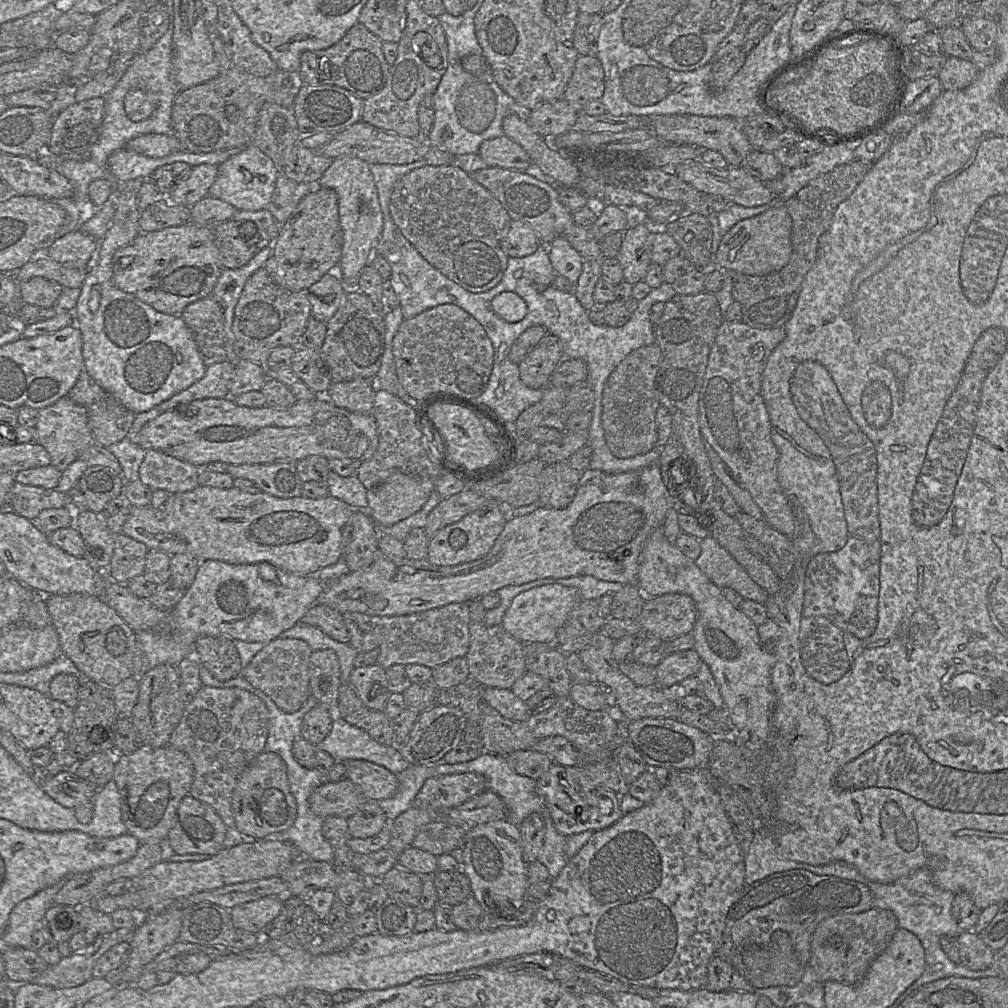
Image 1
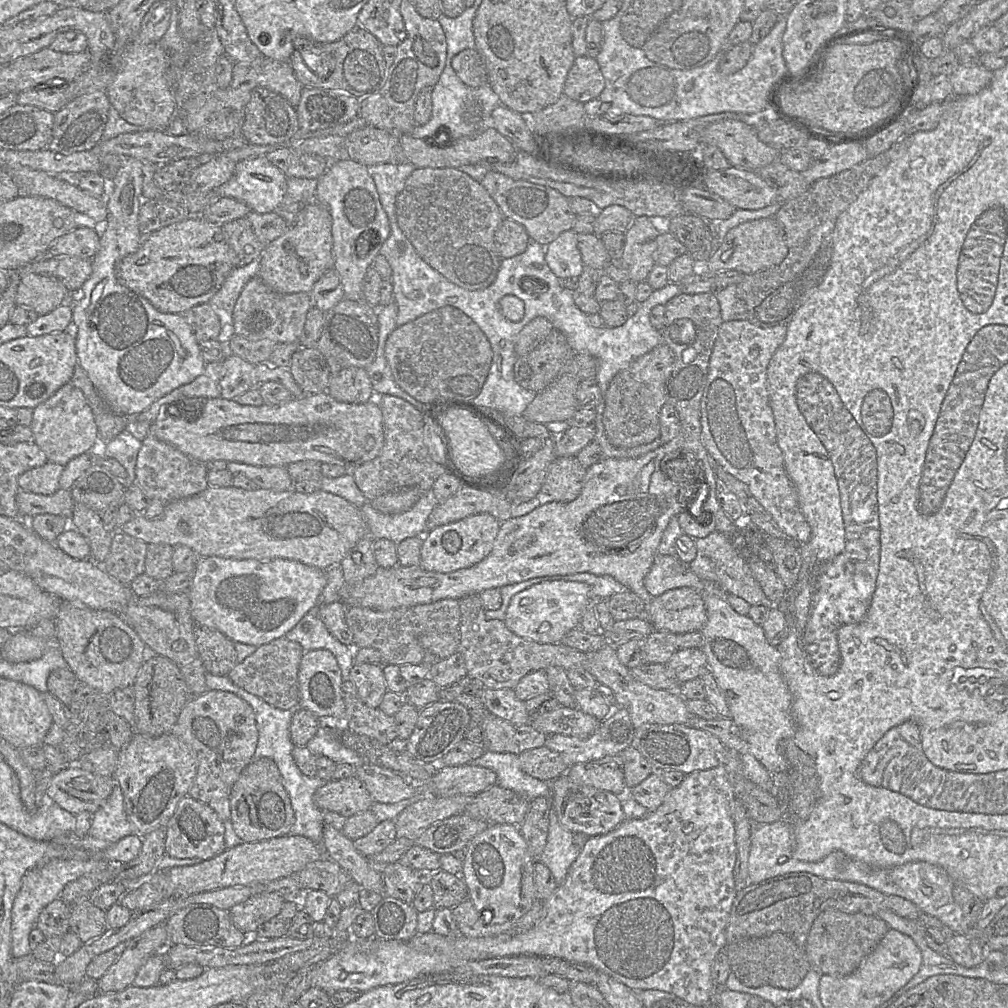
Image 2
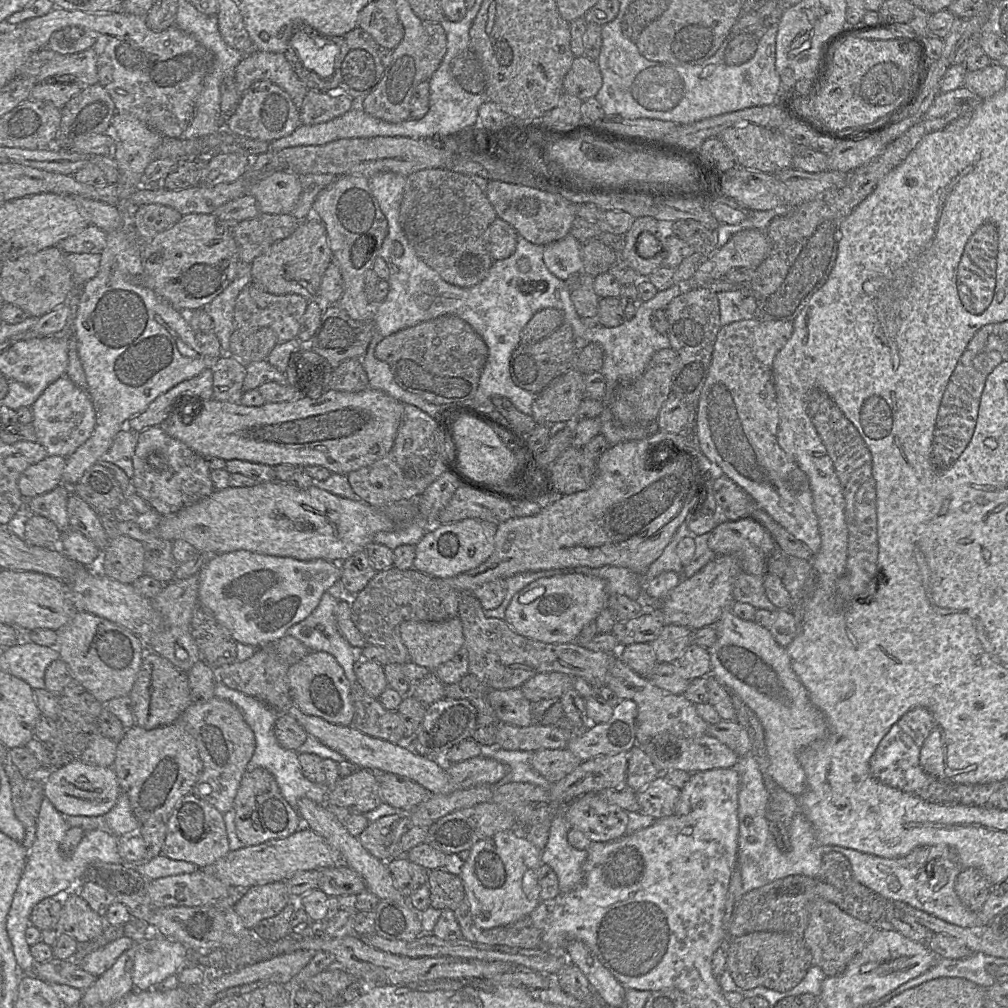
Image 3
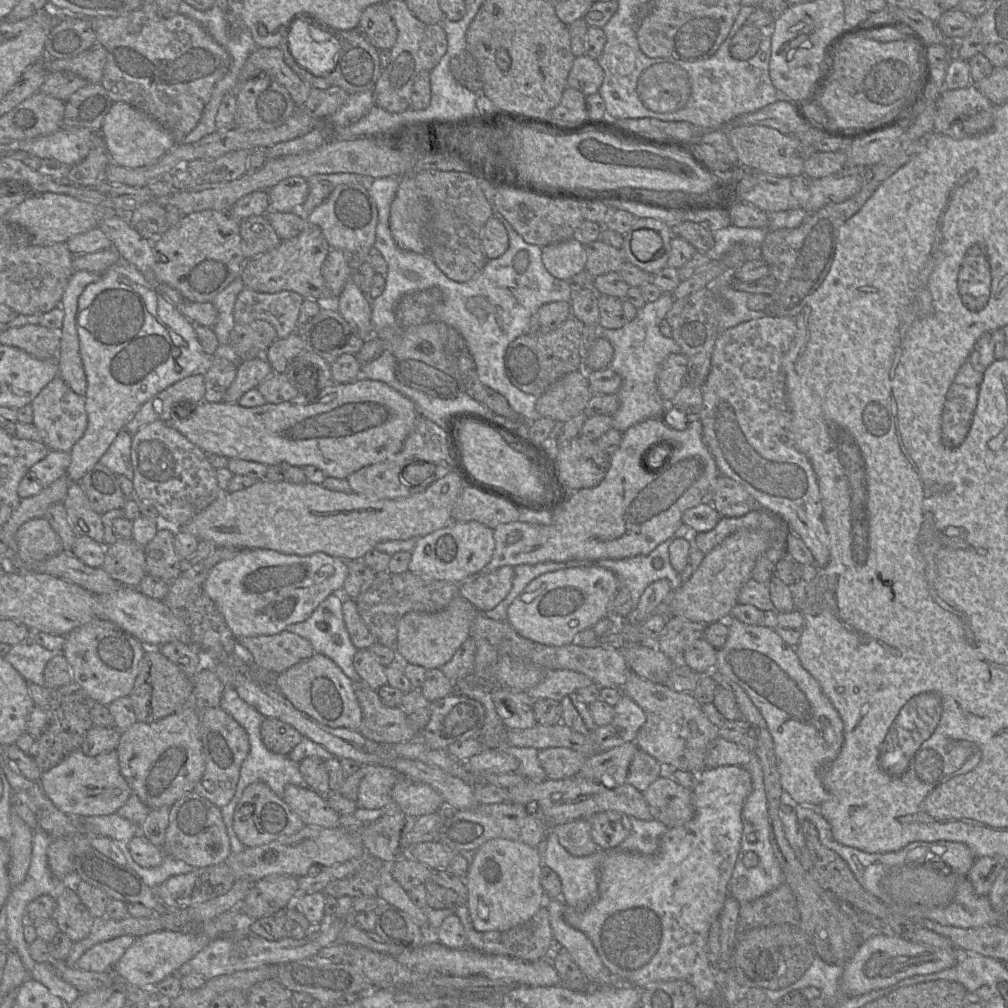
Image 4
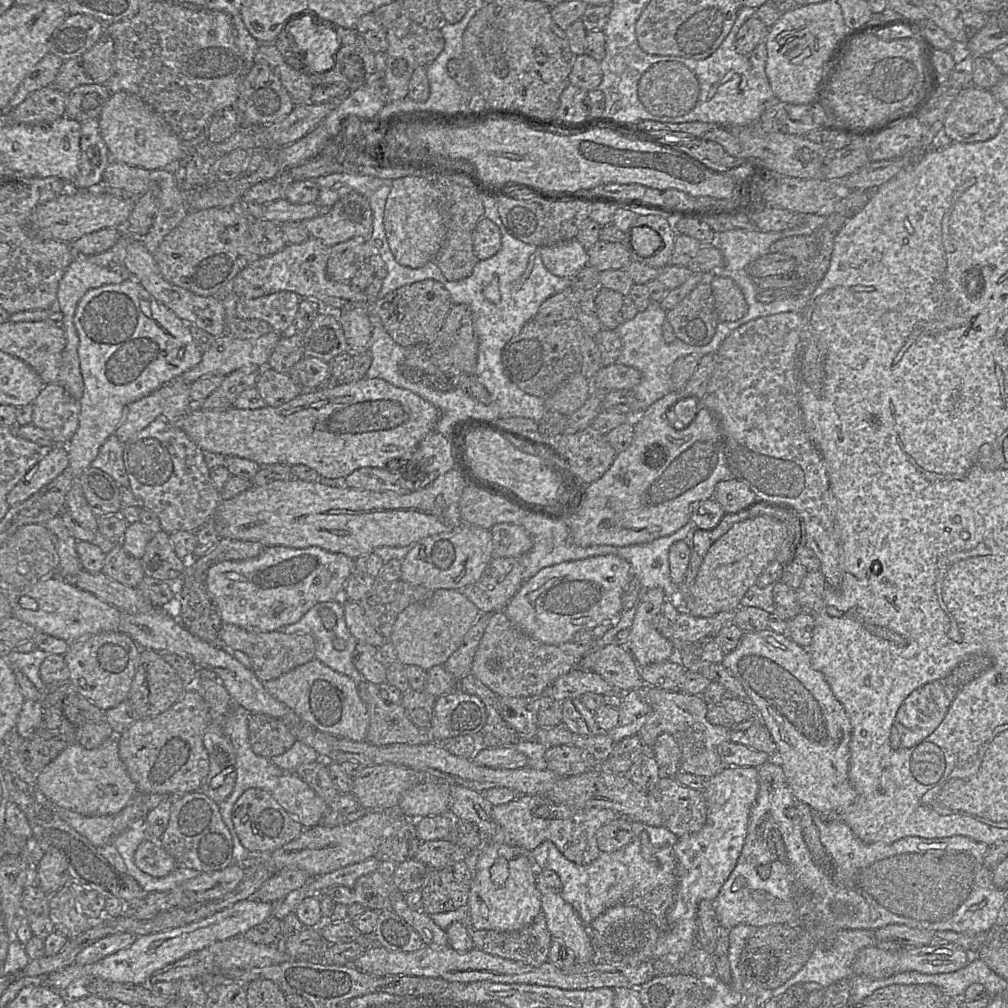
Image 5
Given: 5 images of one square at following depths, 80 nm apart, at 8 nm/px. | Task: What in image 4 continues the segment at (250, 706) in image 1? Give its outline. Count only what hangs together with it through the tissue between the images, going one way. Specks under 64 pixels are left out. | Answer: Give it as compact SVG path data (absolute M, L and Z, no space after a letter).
M221 707L200 710L200 737L205 771L193 791L222 808L236 793L241 765L250 751L249 737L243 727Z

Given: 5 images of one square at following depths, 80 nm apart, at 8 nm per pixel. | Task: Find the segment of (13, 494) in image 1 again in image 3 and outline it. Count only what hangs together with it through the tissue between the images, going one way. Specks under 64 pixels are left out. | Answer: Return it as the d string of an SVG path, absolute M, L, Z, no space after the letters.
M61 484L48 493L25 499L25 508L30 515L36 514L49 519L64 533L70 529L67 501L71 492L72 488Z

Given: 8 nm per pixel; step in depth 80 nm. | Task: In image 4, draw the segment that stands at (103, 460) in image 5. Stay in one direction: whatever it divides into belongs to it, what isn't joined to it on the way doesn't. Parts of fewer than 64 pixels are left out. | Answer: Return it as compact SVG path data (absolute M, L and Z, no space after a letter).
M123 428L98 463L104 465L115 475L124 475L133 480L133 468L130 459L132 434Z

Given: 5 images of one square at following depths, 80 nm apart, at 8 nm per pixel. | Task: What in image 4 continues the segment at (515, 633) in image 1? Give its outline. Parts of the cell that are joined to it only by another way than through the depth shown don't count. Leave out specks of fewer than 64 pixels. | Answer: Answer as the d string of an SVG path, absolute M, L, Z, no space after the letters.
M596 564L545 573L532 580L511 603L507 622L533 642L555 647L569 645L579 632L612 615L612 602L619 589L616 575Z

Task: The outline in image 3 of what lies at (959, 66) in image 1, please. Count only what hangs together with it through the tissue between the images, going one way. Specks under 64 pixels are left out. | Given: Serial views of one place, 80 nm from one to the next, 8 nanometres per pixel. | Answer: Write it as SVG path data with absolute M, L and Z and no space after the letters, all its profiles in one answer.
M991 63L983 69L967 71L964 77L964 87L982 99L987 99L1001 91L1006 80L1007 68L998 63Z

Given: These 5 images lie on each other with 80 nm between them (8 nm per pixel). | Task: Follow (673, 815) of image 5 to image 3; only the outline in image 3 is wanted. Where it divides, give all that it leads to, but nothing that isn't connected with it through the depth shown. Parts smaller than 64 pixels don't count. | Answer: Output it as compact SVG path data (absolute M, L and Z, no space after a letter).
M659 775L646 788L636 792L641 813L660 819L672 815L680 797L680 789Z

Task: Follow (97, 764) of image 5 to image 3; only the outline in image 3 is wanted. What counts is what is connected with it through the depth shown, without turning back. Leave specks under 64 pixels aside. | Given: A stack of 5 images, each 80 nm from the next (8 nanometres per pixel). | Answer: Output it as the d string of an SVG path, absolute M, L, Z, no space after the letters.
M81 759L54 768L43 775L44 794L62 814L69 816L103 816L109 812L121 793L113 767L84 763Z

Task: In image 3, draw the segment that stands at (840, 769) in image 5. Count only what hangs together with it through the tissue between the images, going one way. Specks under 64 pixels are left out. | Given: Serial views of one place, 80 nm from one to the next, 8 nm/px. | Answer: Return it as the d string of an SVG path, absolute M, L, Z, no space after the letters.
M730 608L723 611L714 624L717 640L708 648L711 661L711 674L726 687L729 692L738 695L743 702L756 714L765 734L765 744L769 756L767 772L778 786L799 797L807 787L806 775L798 760L799 752L811 743L823 739L828 726L823 713L810 701L804 687L791 664L790 656L785 647L780 646L769 629L755 621L747 621L737 617Z

